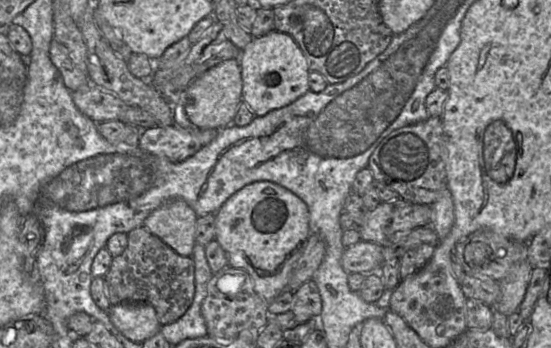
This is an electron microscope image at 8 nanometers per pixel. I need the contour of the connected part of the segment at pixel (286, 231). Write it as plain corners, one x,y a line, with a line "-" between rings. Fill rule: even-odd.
257,181
233,194
216,212
215,239
228,257
228,266
245,270
253,280
258,296
269,304
283,291
309,236
310,213
307,204
290,190
270,181

